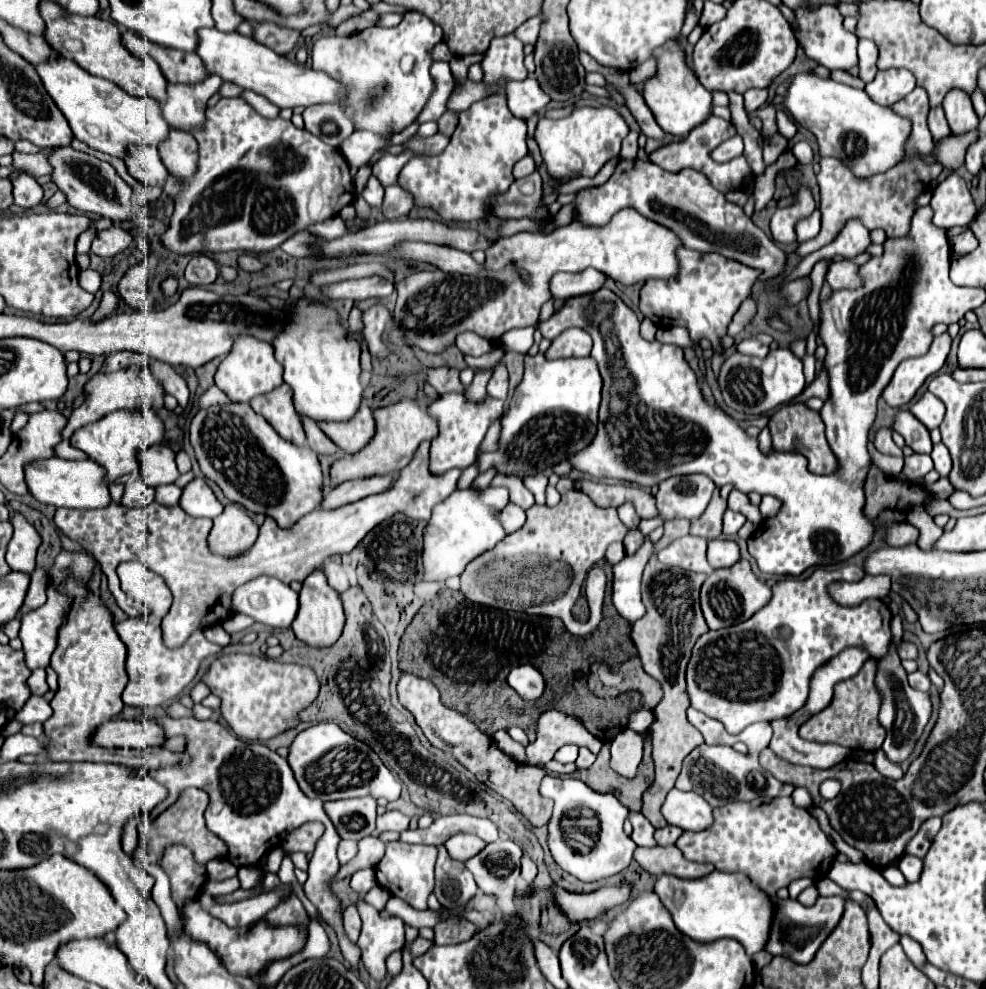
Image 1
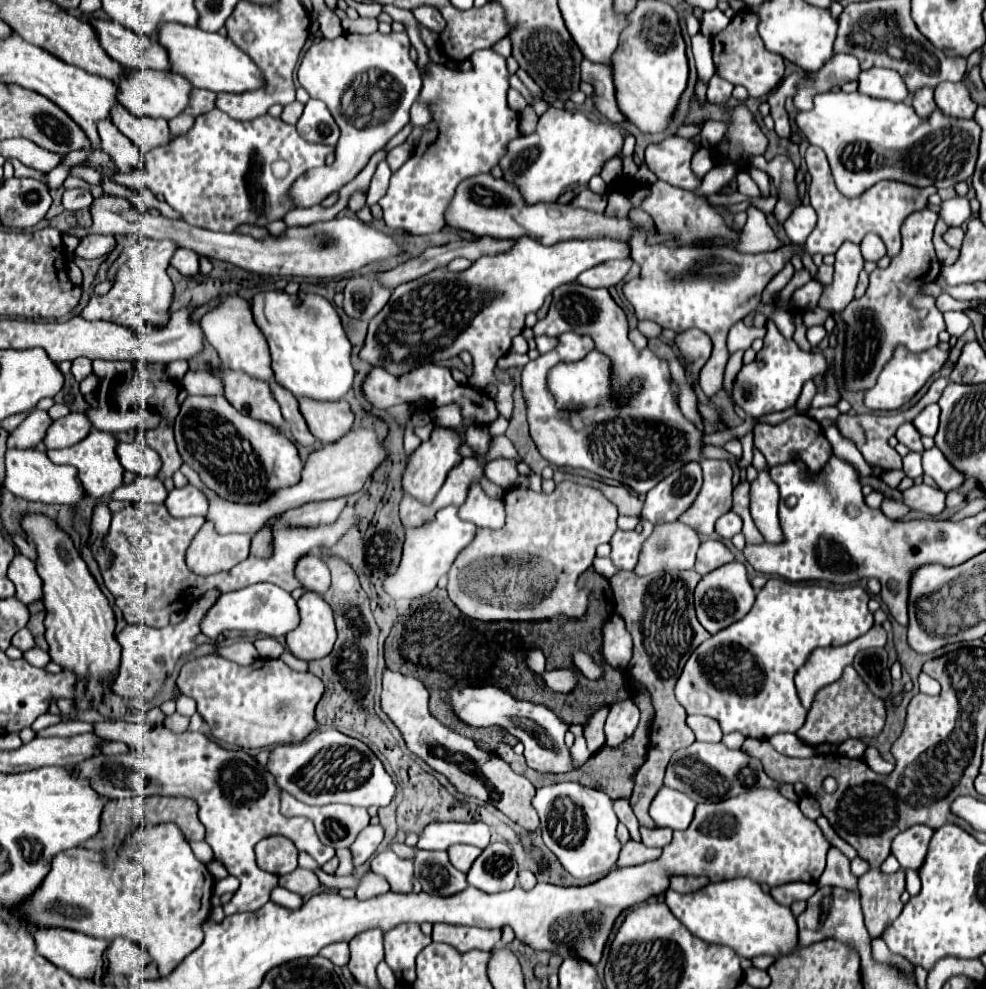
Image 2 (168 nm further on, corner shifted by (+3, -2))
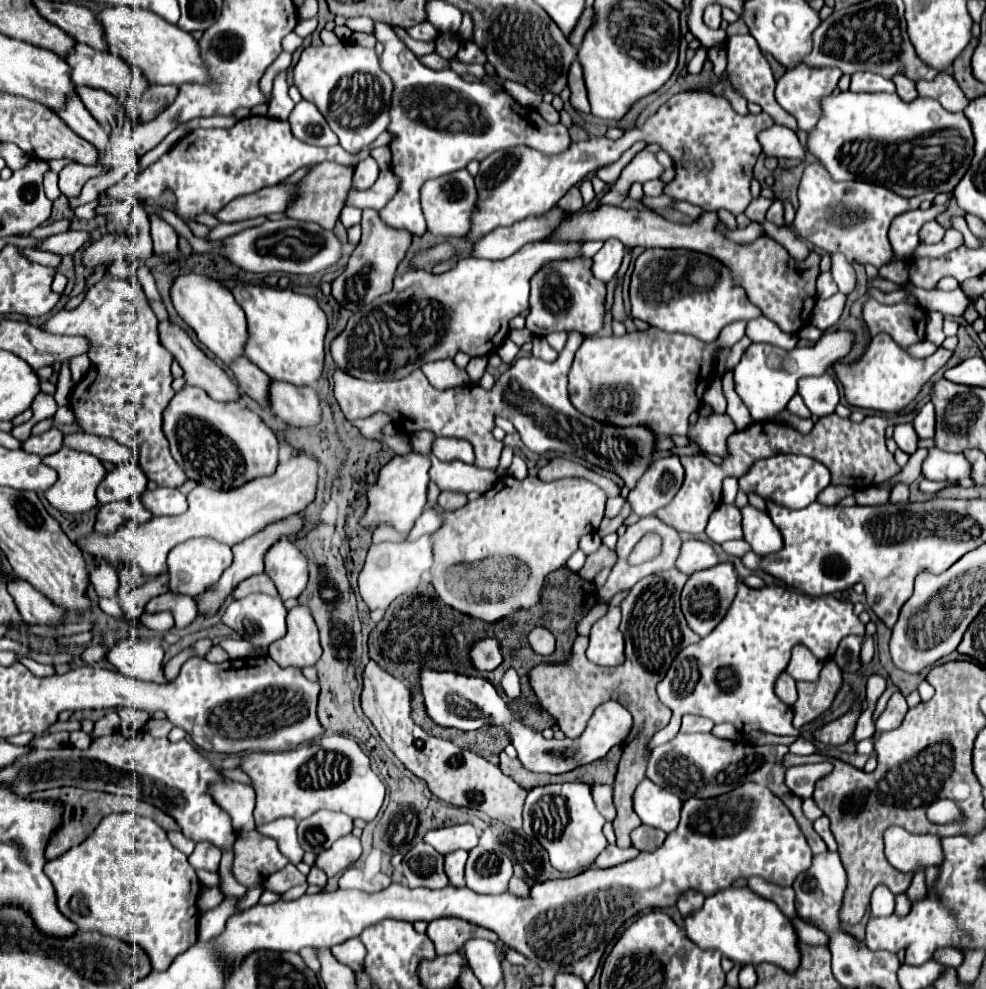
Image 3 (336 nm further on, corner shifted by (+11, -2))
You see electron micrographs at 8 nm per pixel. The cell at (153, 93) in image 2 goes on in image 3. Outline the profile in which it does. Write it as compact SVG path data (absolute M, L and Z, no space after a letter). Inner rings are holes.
M75 44L71 48L71 52L65 56L65 62L71 66L71 80L75 86L93 86L93 88L101 88L113 96L121 96L123 92L133 96L135 100L141 98L141 94L147 90L149 82L145 80L145 76L141 74L141 70L133 70L131 66L125 66L125 62L109 52L99 52L99 50L93 50L91 46L85 46L85 44Z

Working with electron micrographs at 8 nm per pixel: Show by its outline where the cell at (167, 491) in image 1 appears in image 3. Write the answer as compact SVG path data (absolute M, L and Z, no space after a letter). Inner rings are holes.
M137 462L117 464L111 472L105 474L101 484L97 486L97 498L101 504L115 500L133 500L147 490L147 476L137 466Z

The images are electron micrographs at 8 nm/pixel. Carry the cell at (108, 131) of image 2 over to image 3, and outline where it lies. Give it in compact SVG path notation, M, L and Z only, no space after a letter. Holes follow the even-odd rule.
M69 98L69 102L65 102L65 110L61 110L61 114L57 116L61 116L65 124L75 130L75 134L79 134L81 138L97 146L101 154L105 154L109 136L105 134L101 124L89 114L89 110L85 110L85 104L81 102L81 98Z

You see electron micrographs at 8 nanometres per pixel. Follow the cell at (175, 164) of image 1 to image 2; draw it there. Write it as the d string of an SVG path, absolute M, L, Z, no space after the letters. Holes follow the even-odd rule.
M121 104L113 108L111 122L145 154L151 148L167 146L171 142L171 130L167 120L161 118L137 118L129 114Z

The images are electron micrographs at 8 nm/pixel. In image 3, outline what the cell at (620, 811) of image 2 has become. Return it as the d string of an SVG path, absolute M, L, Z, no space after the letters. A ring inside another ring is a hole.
M597 784L597 786L591 786L591 794L593 794L595 806L601 812L601 816L607 822L613 822L613 818L617 814L615 806L613 806L613 788L605 786L605 784Z

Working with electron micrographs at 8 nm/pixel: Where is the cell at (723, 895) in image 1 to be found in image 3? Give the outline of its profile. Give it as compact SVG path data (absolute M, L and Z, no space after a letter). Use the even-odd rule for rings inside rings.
M727 888L709 896L701 910L685 918L685 932L699 948L719 950L733 962L739 964L761 964L769 962L781 966L785 972L797 970L799 950L797 932L775 902L753 894L749 888Z

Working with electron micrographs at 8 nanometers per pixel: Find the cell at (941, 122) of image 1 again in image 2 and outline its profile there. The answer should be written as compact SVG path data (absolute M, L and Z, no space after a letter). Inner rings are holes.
M931 88L919 90L919 92L911 98L911 106L915 108L915 112L917 112L921 118L927 118L929 114L933 114L933 110L937 108L935 98L933 98L933 90L931 90Z

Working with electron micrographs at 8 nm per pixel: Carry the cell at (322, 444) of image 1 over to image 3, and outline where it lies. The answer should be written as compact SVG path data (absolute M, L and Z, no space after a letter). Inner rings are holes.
M245 356L233 360L233 364L229 364L239 388L243 394L247 394L249 398L253 398L255 402L259 402L265 410L267 410L267 388L269 388L269 376L263 374L253 362L249 362Z

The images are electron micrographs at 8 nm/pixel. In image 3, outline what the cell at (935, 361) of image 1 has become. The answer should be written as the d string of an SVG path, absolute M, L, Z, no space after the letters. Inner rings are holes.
M881 332L877 336L873 336L871 344L867 346L867 350L863 352L863 356L853 362L853 364L833 364L833 372L837 376L837 380L843 384L845 390L845 398L851 406L859 406L859 408L871 408L877 412L901 412L905 406L909 406L915 396L921 392L923 384L939 370L947 364L947 360L953 356L951 350L945 350L943 346L937 348L937 352L929 358L911 358L909 354L905 354L905 350L901 346L895 344L895 340Z

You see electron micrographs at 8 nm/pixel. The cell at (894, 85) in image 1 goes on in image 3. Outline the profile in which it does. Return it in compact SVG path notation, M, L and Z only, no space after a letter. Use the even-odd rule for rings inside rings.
M857 72L851 76L851 92L895 92L895 86L889 78L883 78L873 72Z

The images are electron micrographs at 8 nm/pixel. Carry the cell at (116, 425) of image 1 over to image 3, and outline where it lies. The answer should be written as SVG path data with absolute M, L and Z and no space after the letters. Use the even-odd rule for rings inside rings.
M63 446L59 452L45 456L43 464L57 470L57 482L43 494L53 508L57 508L59 512L69 512L69 514L85 514L99 504L95 496L95 488L103 480L105 468L93 454L77 452Z

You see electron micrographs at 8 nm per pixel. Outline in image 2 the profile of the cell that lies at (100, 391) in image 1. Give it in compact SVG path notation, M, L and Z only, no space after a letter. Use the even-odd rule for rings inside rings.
M69 412L67 416L59 418L57 424L53 422L49 426L43 444L47 448L67 448L67 446L73 446L75 442L83 440L91 432L91 428L93 428L93 424L87 418L87 414Z

